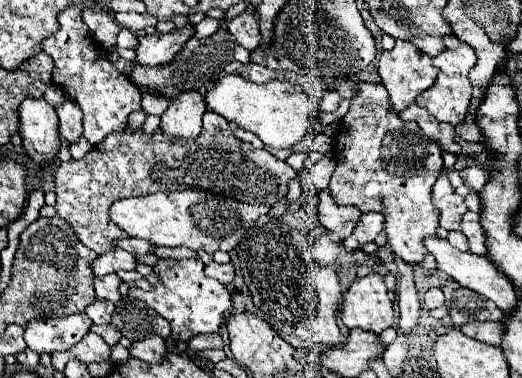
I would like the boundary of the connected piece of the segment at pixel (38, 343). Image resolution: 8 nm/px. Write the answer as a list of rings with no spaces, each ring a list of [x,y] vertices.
[[[84,313],[48,319],[40,317],[38,321],[28,321],[24,327],[24,341],[36,353],[54,353],[76,345],[90,331],[90,325],[92,321]]]

